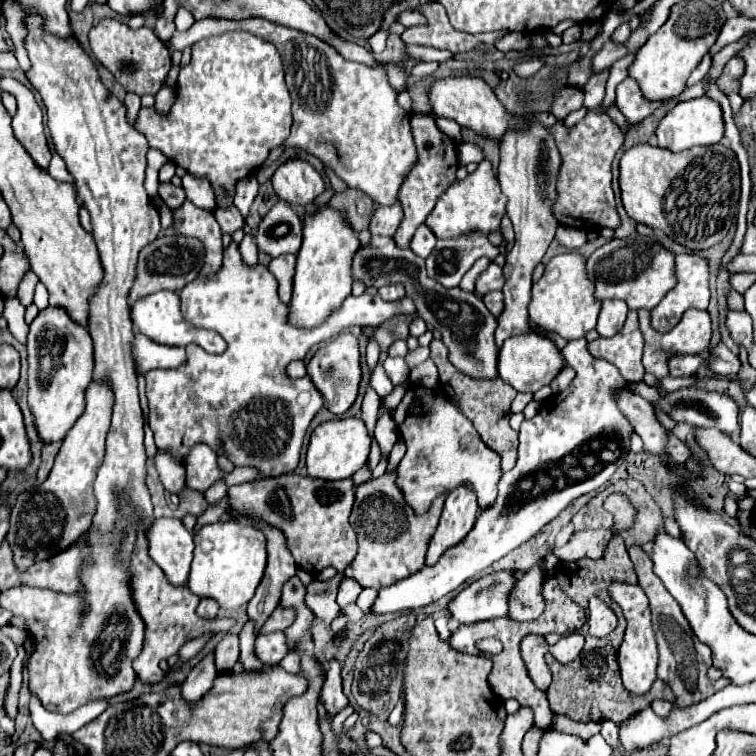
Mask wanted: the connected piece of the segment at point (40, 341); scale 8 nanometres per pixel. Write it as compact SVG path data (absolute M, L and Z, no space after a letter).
M60 306L38 312L28 332L28 404L44 442L64 440L86 408L86 388L92 382L92 340L88 328L76 324Z

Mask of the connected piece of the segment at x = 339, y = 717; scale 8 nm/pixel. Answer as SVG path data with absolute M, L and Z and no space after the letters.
M348 705L344 710L340 711L332 721L333 732L338 735L343 728L344 721L354 712L351 705Z

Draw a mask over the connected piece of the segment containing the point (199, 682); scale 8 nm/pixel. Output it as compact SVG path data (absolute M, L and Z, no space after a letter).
M210 652L192 668L188 678L184 680L184 686L182 686L184 698L190 702L200 700L212 688L212 680L216 674L218 674L218 670L216 670L216 662L214 662L214 652Z

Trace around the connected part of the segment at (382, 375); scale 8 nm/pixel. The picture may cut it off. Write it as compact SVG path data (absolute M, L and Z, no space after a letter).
M380 364L376 366L376 370L372 374L372 388L378 392L380 398L384 398L394 390L394 384L390 382L390 378L386 376L386 372L384 372L384 368Z

